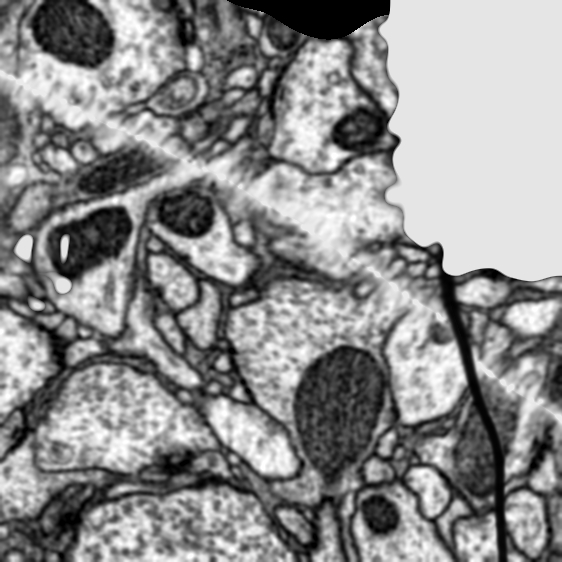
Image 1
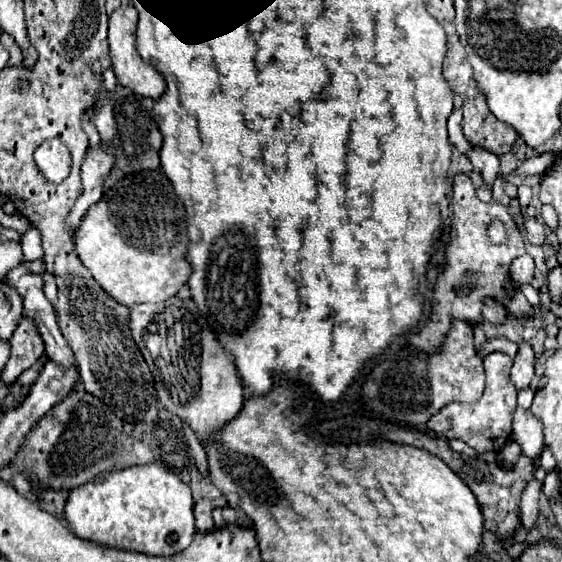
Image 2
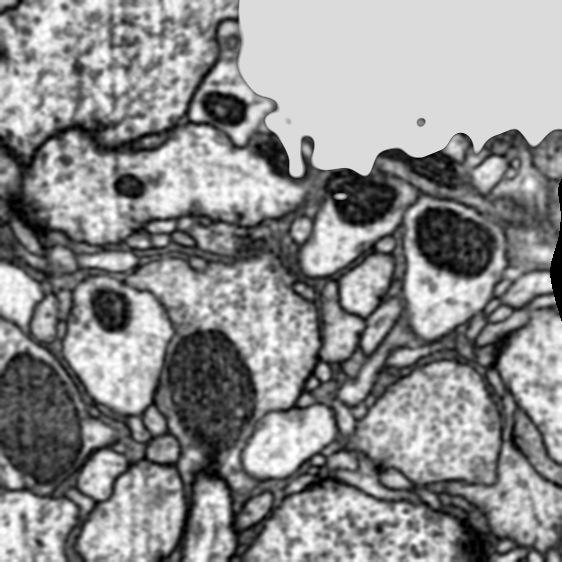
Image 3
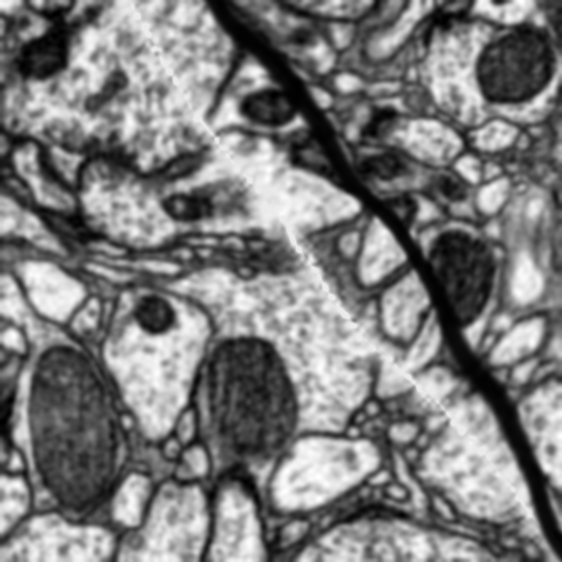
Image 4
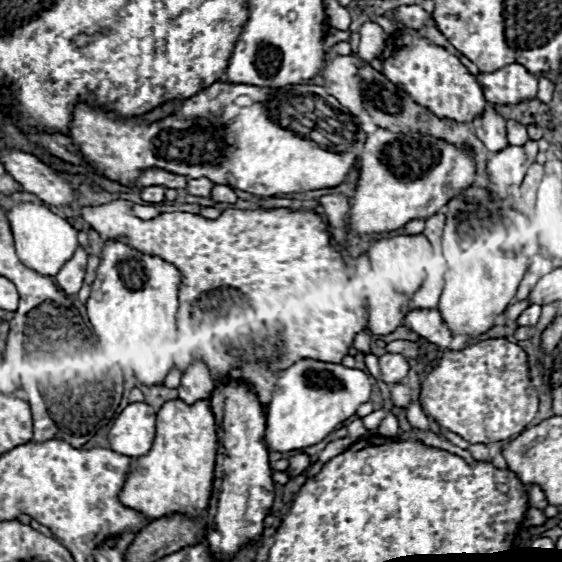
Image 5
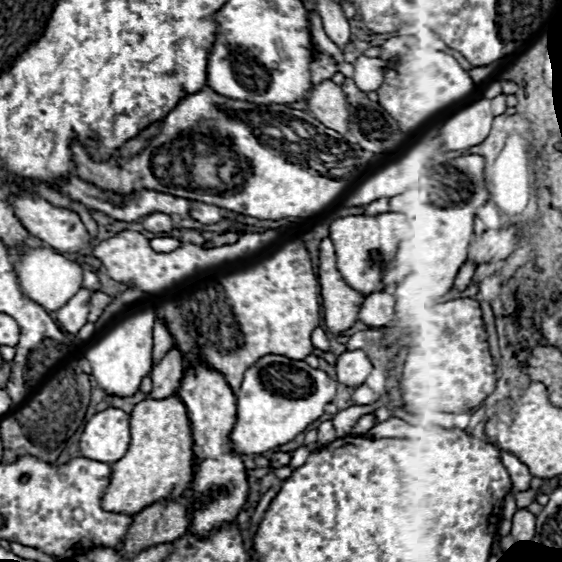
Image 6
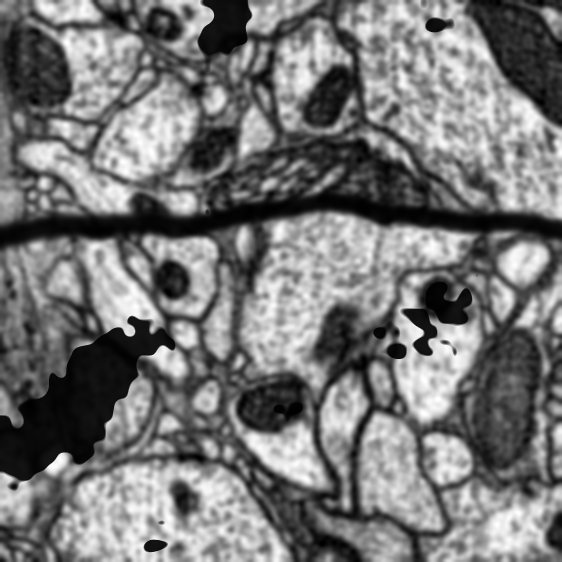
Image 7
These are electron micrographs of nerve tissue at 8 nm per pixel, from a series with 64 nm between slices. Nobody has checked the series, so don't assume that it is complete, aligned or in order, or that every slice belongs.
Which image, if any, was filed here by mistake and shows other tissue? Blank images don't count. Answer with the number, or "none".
2

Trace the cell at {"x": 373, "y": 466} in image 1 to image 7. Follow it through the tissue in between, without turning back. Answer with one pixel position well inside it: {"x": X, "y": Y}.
{"x": 379, "y": 382}

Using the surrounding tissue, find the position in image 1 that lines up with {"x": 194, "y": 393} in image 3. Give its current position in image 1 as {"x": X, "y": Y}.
{"x": 356, "y": 408}

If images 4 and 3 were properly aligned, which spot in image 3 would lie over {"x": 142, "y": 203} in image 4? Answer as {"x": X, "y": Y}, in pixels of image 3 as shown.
{"x": 98, "y": 186}

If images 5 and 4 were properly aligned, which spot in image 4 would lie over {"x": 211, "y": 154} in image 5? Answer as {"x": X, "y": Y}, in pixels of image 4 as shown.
{"x": 235, "y": 212}

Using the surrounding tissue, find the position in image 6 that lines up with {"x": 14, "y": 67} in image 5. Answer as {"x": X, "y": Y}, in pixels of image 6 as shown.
{"x": 2, "y": 99}

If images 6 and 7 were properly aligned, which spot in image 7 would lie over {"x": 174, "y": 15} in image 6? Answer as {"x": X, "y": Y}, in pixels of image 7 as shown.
{"x": 386, "y": 58}

